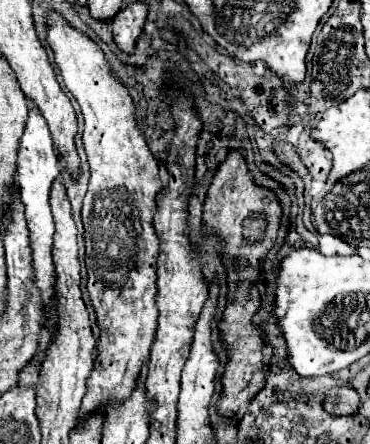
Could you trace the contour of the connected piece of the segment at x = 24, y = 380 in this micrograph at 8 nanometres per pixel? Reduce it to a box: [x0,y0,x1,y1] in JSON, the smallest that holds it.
[19,360,41,388]

